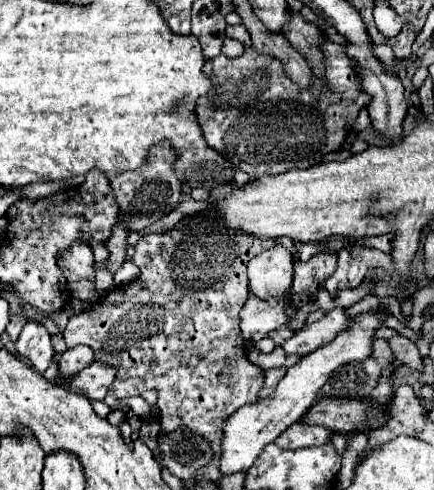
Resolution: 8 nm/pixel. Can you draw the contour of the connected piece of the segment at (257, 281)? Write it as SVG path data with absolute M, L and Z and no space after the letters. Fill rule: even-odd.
M277 245L249 261L249 291L257 297L271 297L291 291L293 255Z

